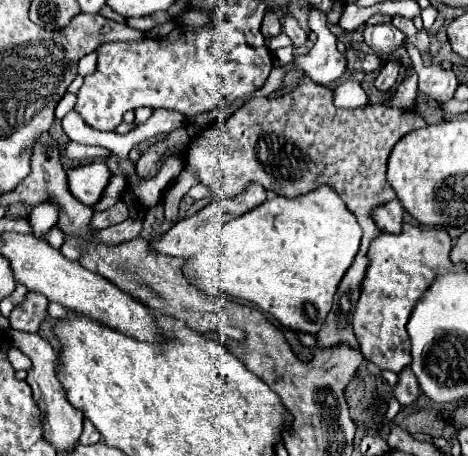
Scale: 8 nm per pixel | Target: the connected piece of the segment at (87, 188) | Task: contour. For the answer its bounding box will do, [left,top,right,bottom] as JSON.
[68,161,112,207]

